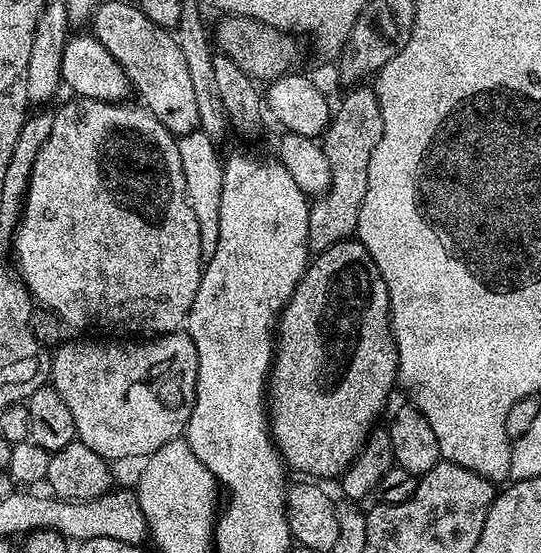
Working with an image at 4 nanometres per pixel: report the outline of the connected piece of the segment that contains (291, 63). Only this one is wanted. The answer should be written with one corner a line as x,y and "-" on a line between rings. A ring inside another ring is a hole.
242,16
220,17
219,27
214,27
213,42
218,53
229,56
233,64
245,72
245,76
255,79
259,84
270,84
283,75
289,75
296,69
299,62
299,46
294,37
273,28
255,18

